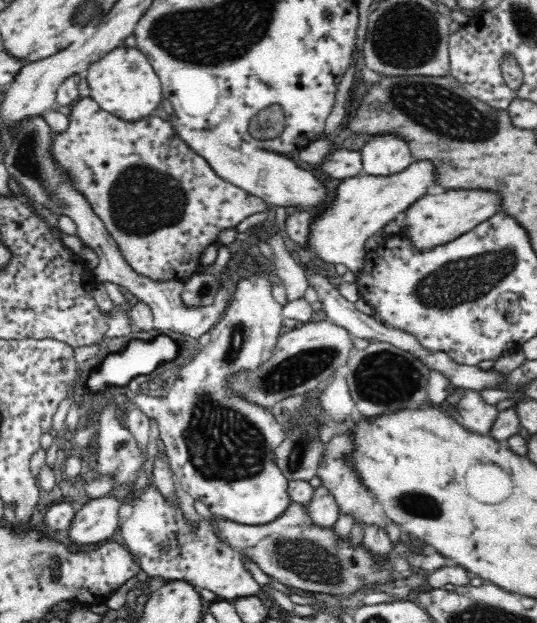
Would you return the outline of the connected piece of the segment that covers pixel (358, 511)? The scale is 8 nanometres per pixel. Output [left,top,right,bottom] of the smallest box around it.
[315,434,387,532]

